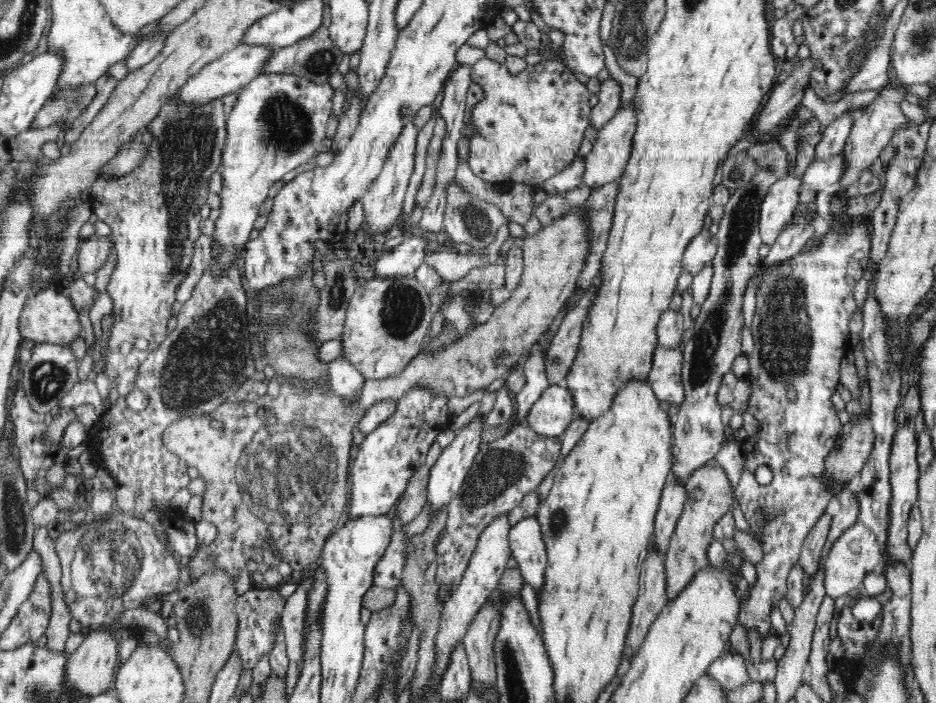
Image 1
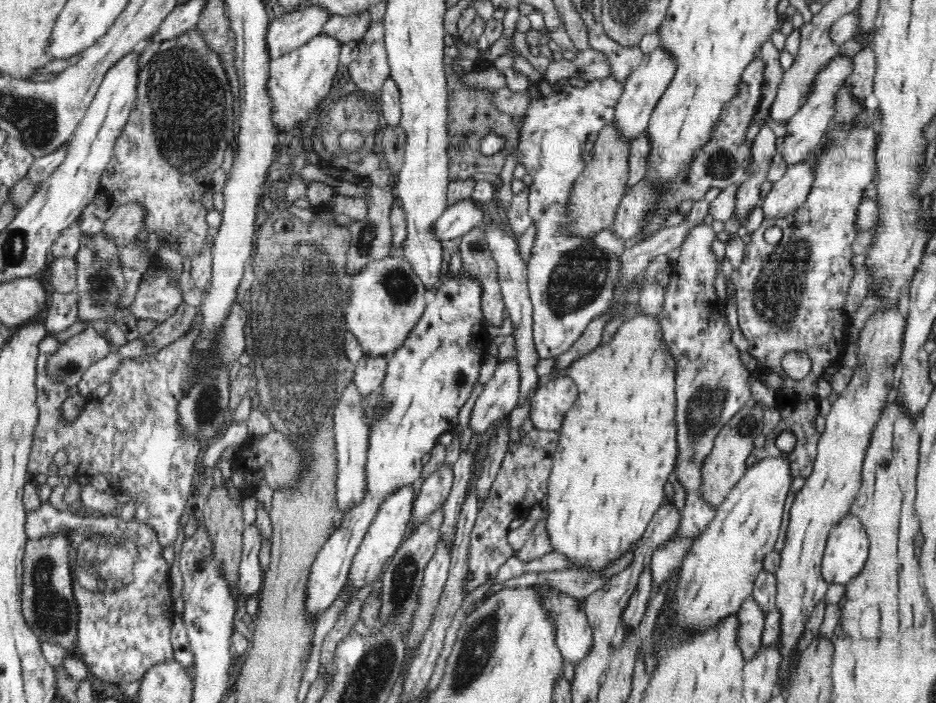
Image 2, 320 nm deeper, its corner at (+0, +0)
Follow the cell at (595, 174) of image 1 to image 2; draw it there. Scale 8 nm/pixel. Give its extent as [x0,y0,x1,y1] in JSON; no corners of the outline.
[615,45,677,142]

